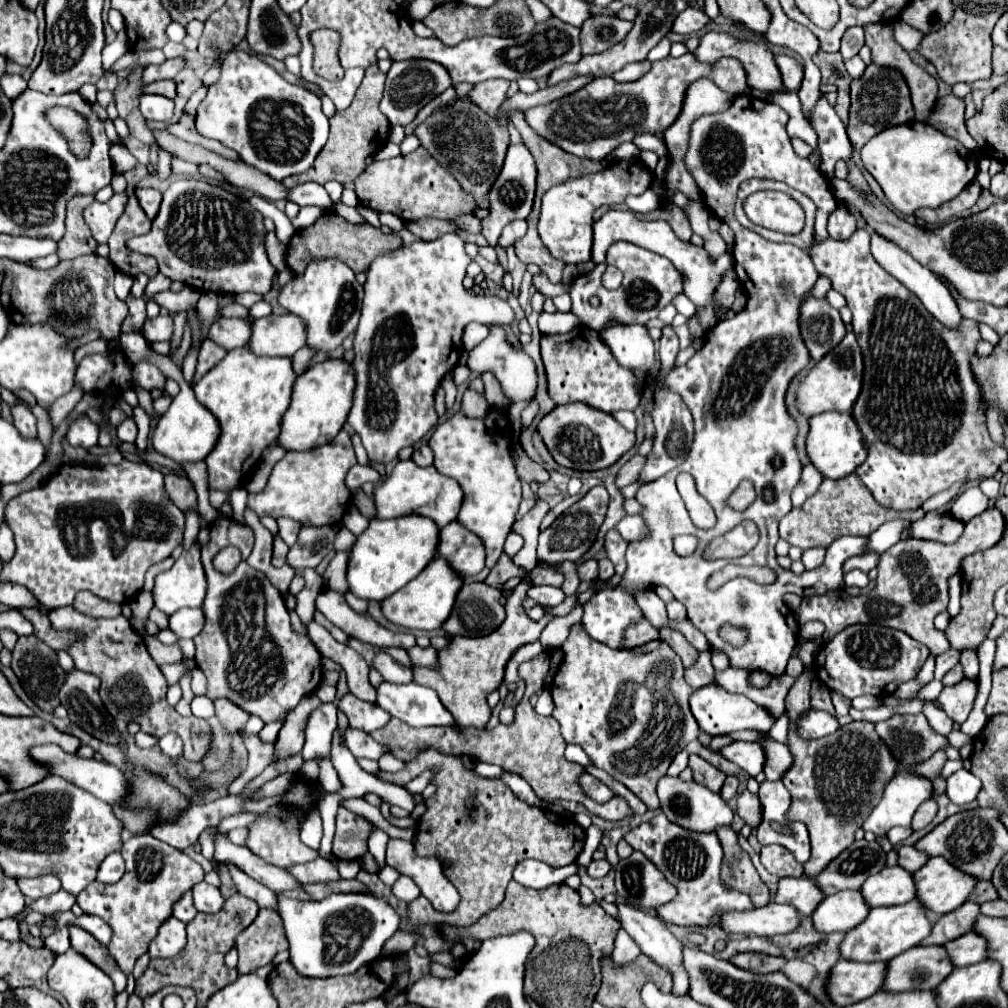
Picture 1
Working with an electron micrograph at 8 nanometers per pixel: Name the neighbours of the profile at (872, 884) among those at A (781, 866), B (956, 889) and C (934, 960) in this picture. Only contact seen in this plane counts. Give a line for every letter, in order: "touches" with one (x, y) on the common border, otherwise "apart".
A: apart
B: touches (915, 885)
C: apart

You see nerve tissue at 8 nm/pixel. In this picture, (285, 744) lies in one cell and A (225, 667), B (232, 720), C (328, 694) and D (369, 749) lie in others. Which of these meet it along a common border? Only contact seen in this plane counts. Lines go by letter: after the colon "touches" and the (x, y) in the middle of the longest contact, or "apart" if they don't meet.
A: touches (299, 701)
B: apart
C: touches (316, 697)
D: apart

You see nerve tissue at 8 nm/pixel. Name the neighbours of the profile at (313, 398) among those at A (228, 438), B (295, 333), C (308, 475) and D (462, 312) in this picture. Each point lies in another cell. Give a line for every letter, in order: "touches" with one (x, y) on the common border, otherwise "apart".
A: touches (287, 408)
B: apart
C: touches (317, 446)
D: touches (354, 389)

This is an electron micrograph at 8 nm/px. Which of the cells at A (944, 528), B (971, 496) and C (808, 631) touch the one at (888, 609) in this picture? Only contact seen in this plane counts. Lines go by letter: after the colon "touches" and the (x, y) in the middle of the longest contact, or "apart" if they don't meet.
A: touches (939, 541)
B: touches (976, 515)
C: touches (819, 621)

